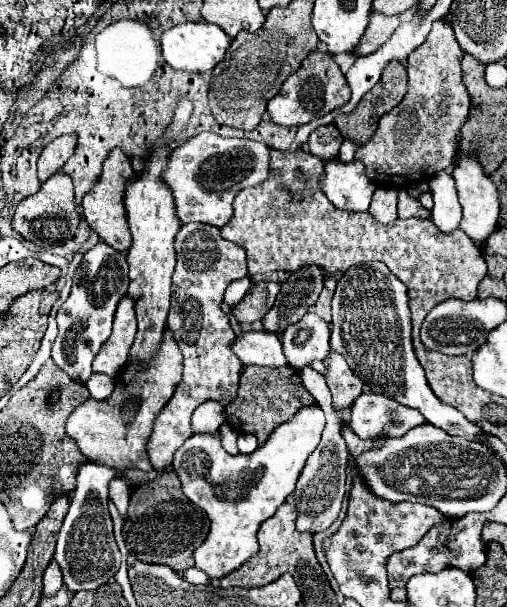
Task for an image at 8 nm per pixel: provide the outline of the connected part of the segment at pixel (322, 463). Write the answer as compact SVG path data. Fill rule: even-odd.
M303 368L301 376L305 380L305 388L313 394L315 402L319 404L319 408L325 412L327 416L327 426L323 430L323 438L319 442L319 446L315 448L315 452L307 458L307 464L297 480L297 488L295 488L295 506L299 510L299 518L297 518L297 530L299 532L323 532L327 530L339 516L341 512L341 502L345 498L345 470L347 470L347 460L349 460L349 450L345 446L345 440L339 434L341 428L341 420L333 410L331 404L331 392L327 388L327 382L323 378L323 374Z

